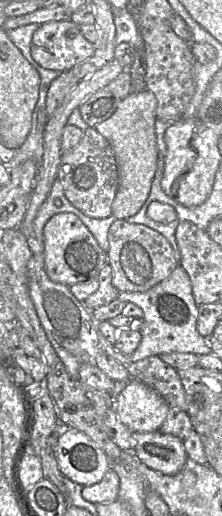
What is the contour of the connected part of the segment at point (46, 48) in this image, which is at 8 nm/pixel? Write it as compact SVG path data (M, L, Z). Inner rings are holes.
M70 19L49 21L39 25L31 40L31 56L46 69L71 70L94 53L94 45Z

